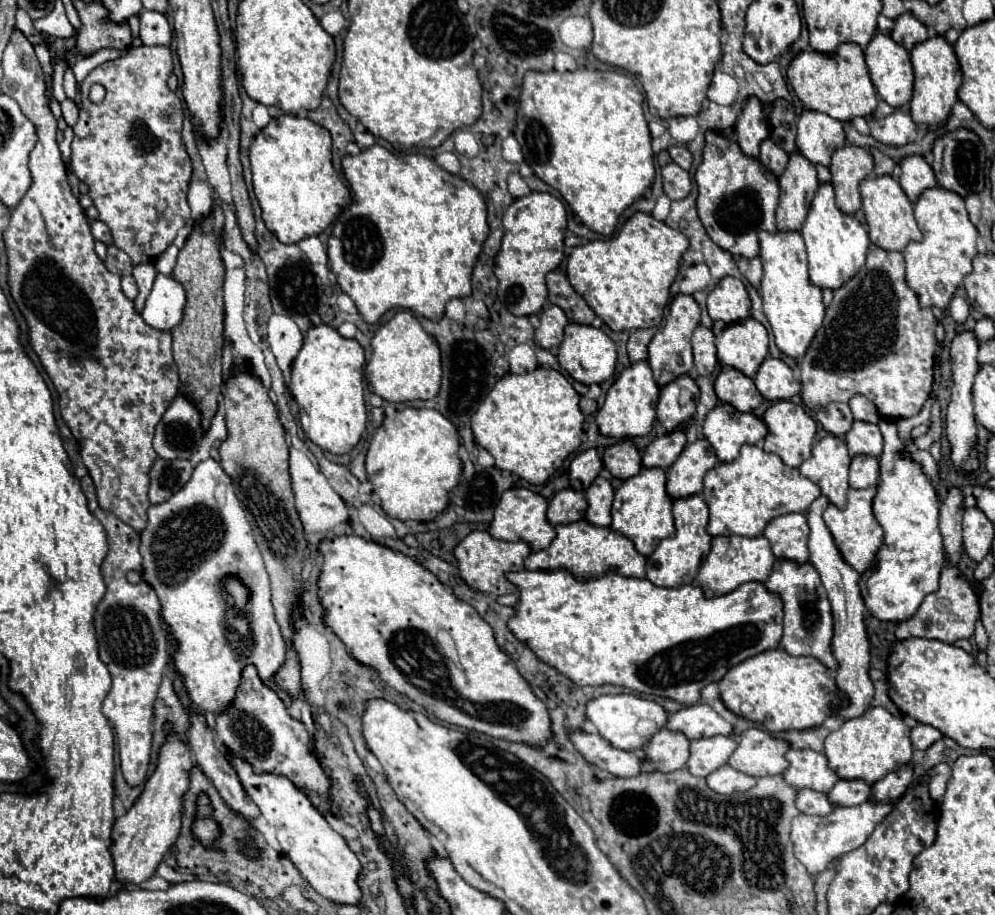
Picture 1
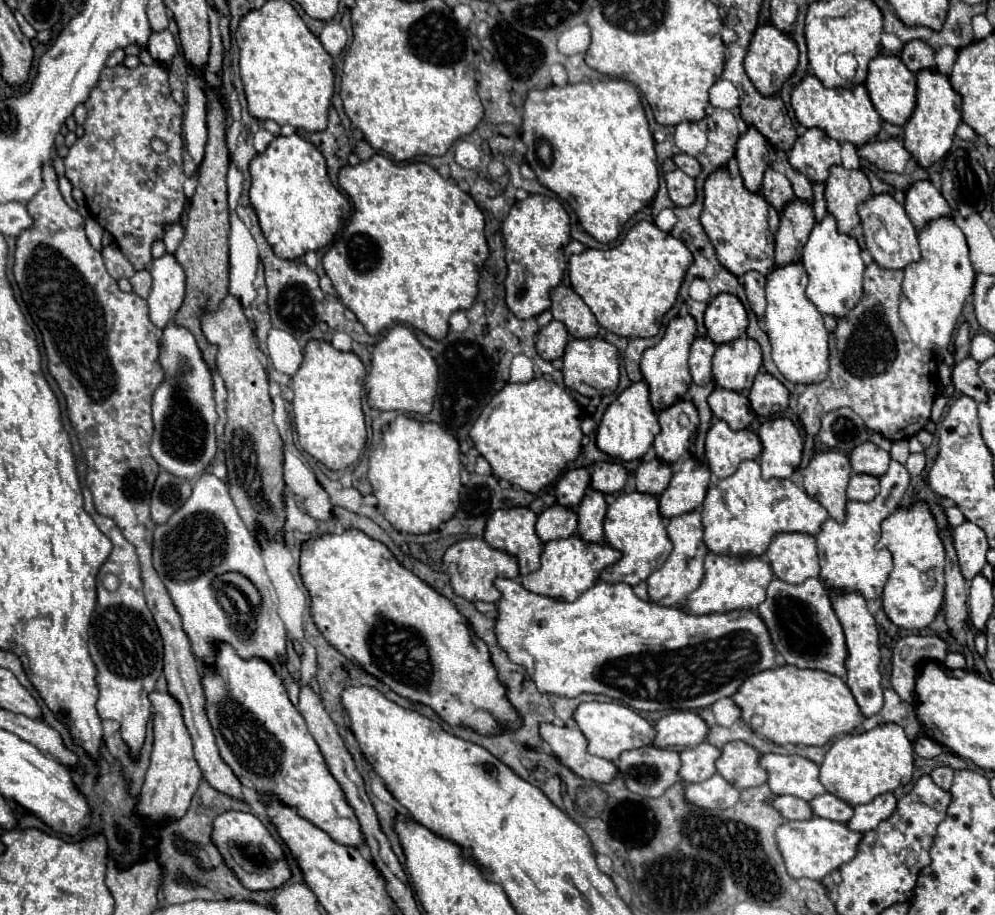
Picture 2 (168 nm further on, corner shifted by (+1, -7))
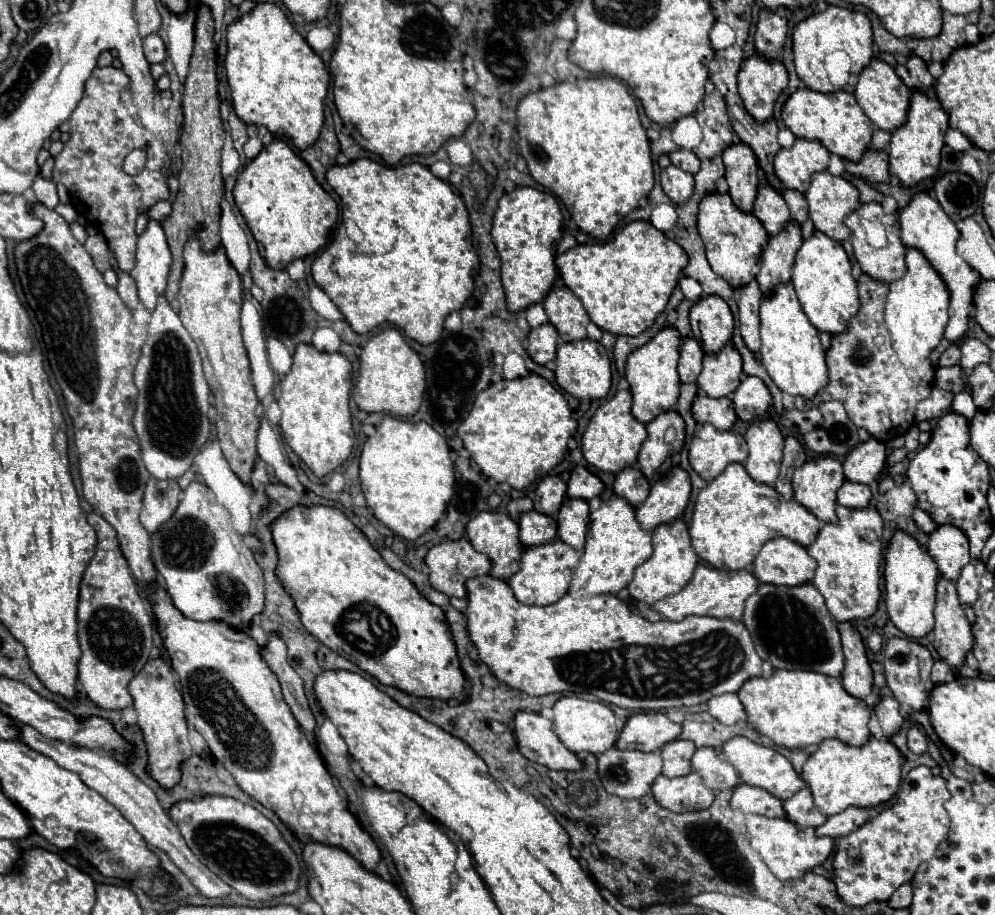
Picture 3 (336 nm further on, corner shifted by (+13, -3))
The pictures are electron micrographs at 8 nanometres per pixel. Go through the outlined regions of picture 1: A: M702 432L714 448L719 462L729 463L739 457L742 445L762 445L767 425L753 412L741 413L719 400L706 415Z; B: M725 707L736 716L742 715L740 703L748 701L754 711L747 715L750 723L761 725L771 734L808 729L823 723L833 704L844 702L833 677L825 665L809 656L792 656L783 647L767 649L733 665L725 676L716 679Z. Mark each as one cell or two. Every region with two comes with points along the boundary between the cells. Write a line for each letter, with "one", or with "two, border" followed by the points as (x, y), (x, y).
A: one
B: one

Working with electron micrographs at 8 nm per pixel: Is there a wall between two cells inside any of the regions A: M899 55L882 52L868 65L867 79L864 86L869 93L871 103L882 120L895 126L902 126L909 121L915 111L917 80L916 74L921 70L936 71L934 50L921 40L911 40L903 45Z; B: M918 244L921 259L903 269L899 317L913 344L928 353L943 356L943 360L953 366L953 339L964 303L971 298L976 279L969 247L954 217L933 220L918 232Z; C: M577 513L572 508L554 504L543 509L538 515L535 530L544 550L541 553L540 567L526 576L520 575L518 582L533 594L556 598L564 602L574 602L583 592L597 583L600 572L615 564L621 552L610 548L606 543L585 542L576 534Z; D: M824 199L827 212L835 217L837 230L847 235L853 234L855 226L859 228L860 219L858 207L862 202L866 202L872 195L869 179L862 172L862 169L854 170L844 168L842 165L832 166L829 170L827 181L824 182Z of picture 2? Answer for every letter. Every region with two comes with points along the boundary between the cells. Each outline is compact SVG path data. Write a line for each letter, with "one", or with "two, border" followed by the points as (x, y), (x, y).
A: two, border (899, 55), (902, 62), (915, 75)
B: one
C: two, border (575, 534), (550, 539), (544, 543)
D: one

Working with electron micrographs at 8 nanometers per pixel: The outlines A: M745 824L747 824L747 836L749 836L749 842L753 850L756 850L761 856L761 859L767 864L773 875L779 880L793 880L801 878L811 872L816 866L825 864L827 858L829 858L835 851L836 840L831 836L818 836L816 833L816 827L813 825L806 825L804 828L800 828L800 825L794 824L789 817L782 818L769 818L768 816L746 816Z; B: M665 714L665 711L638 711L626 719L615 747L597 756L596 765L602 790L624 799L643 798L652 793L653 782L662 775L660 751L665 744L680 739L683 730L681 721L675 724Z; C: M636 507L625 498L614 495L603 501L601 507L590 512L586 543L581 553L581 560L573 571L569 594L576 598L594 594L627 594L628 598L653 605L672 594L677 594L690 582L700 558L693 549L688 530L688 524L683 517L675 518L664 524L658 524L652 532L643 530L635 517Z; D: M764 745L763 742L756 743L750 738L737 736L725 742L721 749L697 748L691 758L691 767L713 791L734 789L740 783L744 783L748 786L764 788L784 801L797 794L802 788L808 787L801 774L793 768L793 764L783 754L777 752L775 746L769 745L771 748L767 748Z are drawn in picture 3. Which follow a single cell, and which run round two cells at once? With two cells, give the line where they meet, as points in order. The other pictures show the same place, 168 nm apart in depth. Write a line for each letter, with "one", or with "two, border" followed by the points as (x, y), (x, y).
A: one
B: two, border (615, 747), (637, 749), (659, 751)
C: two, border (651, 532), (652, 553), (634, 570), (632, 577), (626, 585), (625, 592)
D: two, border (718, 749), (717, 752), (731, 764), (742, 782)

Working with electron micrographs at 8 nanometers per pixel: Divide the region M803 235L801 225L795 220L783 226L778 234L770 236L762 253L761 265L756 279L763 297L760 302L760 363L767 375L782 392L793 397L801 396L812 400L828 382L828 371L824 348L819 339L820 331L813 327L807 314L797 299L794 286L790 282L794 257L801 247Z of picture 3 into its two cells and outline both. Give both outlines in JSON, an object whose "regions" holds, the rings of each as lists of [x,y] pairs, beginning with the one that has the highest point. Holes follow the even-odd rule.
{"regions":[[[[789,219],[778,234],[770,236],[756,276],[764,295],[770,293],[774,285],[791,281],[794,257],[802,240],[801,225],[793,219]]],[[[790,281],[774,285],[770,293],[763,295],[759,316],[759,362],[763,363],[767,375],[782,392],[812,400],[828,382],[824,348],[819,339],[820,331],[807,318]]]]}

